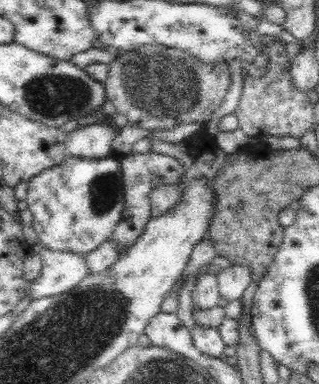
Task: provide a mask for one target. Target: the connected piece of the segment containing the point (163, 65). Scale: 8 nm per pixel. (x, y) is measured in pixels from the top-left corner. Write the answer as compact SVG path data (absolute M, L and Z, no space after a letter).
M140 46L135 50L121 51L118 53L114 61L111 61L107 66L105 66L109 74L104 84L105 95L114 104L118 113L123 113L128 118L128 123L134 124L141 129L146 130L168 130L179 124L186 123L200 123L211 125L211 115L220 107L220 104L224 101L226 93L230 87L230 68L226 62L219 63L218 66L208 66L204 62L200 62L198 58L192 58L190 54L186 51L182 51L178 48L170 48L166 46Z

